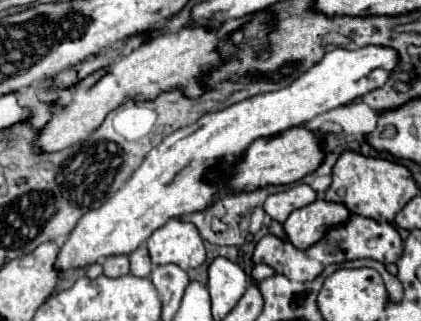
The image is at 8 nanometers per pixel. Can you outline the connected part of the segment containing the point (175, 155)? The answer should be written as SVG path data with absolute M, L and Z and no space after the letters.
M366 45L360 49L334 49L328 51L310 71L302 73L294 83L284 89L260 93L234 103L222 111L206 113L196 123L182 127L164 137L140 163L122 189L116 191L102 207L88 211L70 237L64 241L56 267L60 271L72 267L86 267L106 255L130 255L148 237L162 227L168 219L184 213L204 211L212 205L220 185L202 181L206 167L218 159L232 165L242 151L258 137L270 137L286 131L288 127L302 125L320 113L352 103L354 99L382 87L390 73L398 67L398 51L392 47Z

